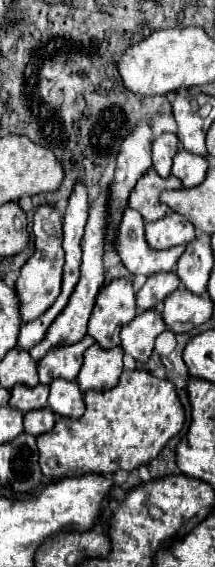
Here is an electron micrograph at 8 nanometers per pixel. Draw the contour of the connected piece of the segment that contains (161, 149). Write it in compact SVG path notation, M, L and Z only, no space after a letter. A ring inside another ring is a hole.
M160 134L152 142L152 162L154 170L168 178L172 174L172 160L178 152L178 136L176 134Z

